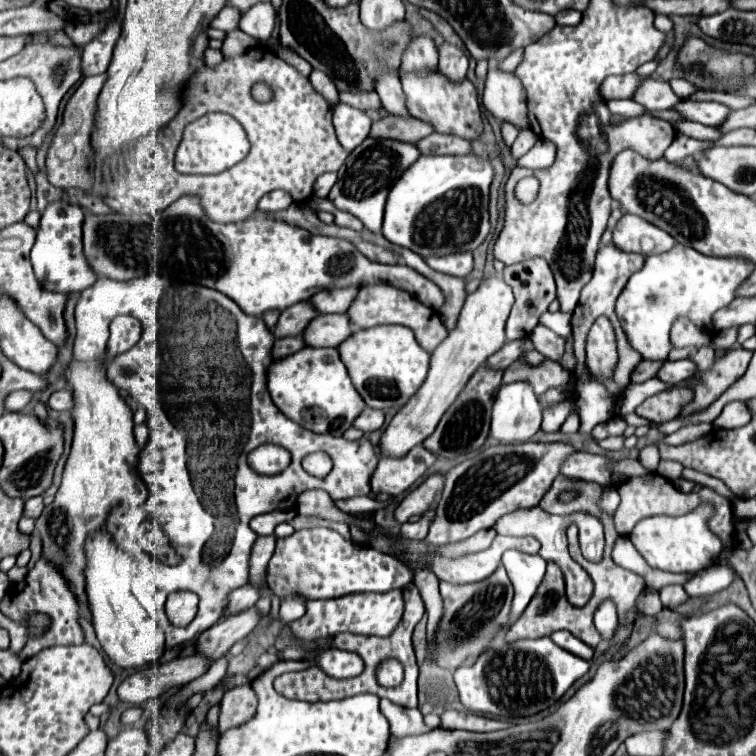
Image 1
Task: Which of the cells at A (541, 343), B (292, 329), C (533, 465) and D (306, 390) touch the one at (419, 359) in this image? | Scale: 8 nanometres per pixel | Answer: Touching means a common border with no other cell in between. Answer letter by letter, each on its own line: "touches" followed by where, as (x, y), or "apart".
A: apart
B: apart
C: apart
D: touches (351, 378)

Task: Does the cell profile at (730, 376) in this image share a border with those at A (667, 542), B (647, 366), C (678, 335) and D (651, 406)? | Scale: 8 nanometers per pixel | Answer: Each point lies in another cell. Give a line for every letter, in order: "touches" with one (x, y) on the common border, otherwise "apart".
A: apart
B: apart
C: touches (702, 347)
D: touches (691, 402)

